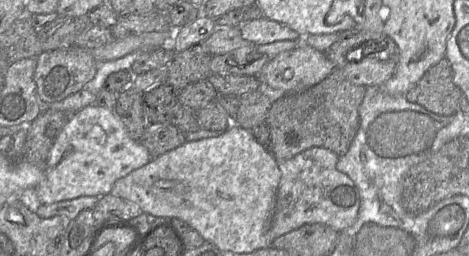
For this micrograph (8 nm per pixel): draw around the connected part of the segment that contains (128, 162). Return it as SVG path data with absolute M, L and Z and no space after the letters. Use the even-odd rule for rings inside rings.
M89 105L71 114L44 161L44 179L36 186L36 204L110 194L115 182L151 161L148 150L130 138L113 109Z

